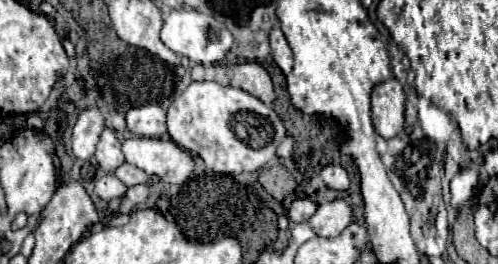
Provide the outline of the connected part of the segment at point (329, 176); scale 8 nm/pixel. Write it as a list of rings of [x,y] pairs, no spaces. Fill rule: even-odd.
[[[333,164],[325,166],[321,170],[321,178],[333,190],[349,190],[349,176],[343,166],[333,166]]]

